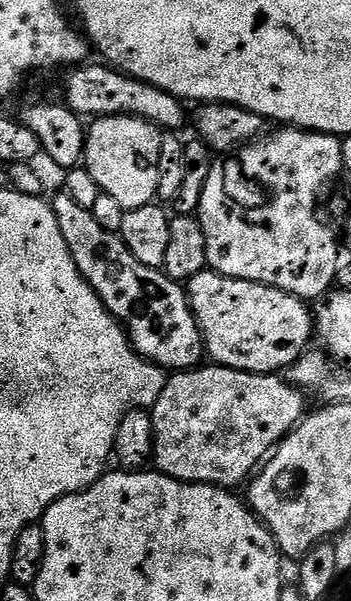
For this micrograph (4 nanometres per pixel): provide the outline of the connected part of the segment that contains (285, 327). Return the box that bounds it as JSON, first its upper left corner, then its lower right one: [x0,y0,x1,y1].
[186,271,314,374]

